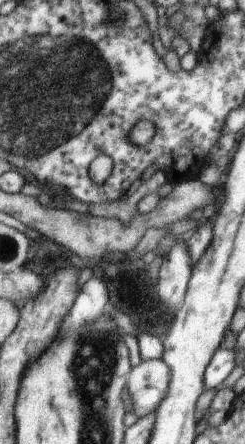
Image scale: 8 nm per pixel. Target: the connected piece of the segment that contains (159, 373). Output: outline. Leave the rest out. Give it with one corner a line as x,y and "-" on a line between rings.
164,359
144,360
135,366
129,375
130,397
133,414
139,419
160,408
169,391
172,381
172,368

